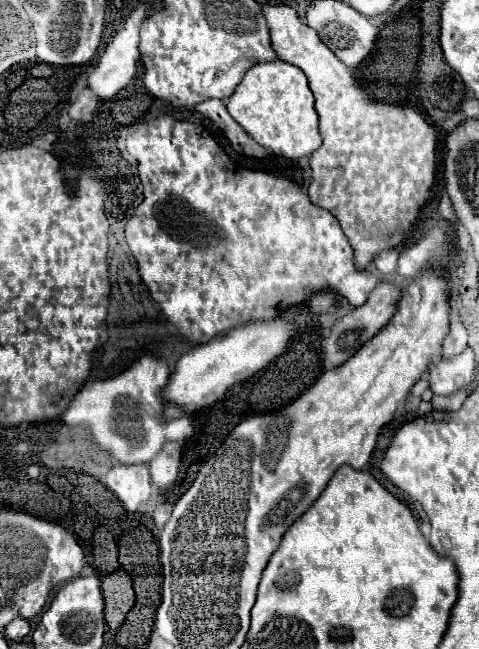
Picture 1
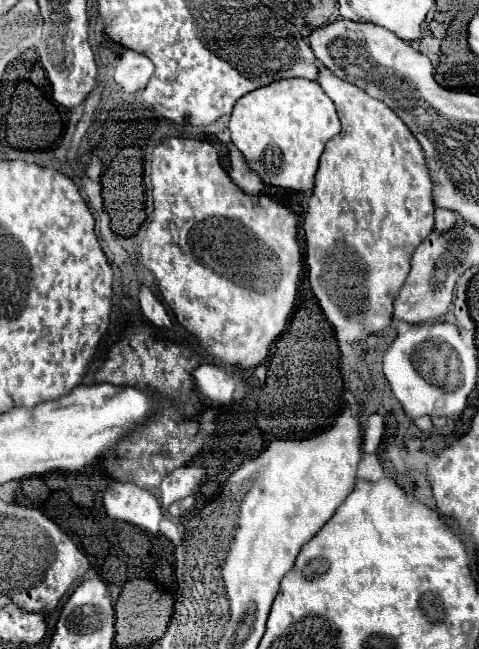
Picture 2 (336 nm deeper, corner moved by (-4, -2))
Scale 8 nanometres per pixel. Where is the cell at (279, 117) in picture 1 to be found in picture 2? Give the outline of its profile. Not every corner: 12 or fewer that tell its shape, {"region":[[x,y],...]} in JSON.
{"region":[[318,82],[240,98],[228,128],[264,184],[314,188],[340,132]]}

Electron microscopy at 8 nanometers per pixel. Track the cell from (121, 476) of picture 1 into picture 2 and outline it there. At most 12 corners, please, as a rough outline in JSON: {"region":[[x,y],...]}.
{"region":[[114,482],[104,494],[112,520],[160,532],[162,506],[148,490]]}

